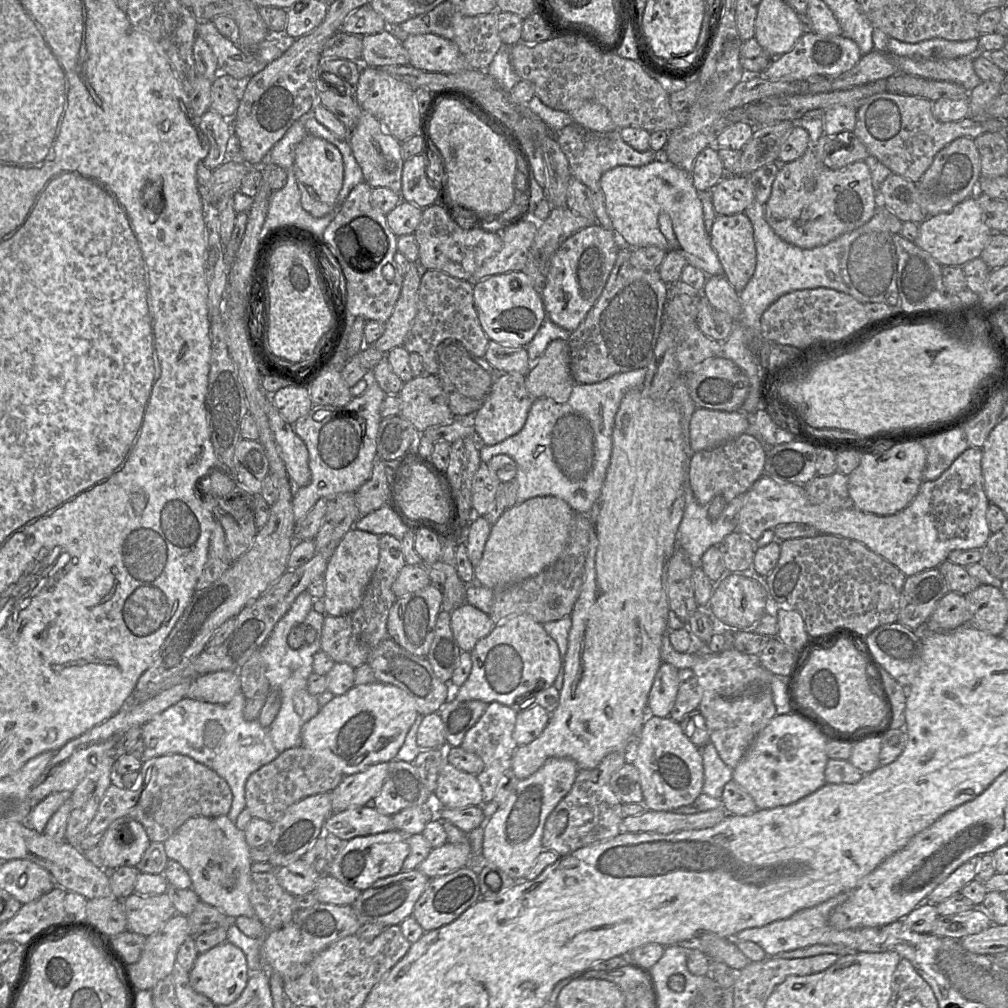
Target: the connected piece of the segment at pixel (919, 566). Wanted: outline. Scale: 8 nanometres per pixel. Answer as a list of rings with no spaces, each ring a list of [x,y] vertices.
[[[968,447],[936,480],[923,482],[912,501],[900,512],[879,516],[856,508],[832,510],[811,503],[801,484],[781,483],[766,475],[760,477],[744,494],[737,531],[757,541],[767,530],[788,523],[803,523],[818,530],[820,534],[835,535],[858,541],[874,553],[896,566],[907,576],[937,568],[948,559],[953,550],[981,549],[992,534],[986,520],[989,501],[983,488],[981,470],[982,448]]]

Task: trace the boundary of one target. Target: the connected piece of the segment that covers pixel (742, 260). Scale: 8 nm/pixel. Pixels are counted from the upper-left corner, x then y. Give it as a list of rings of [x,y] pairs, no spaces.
[[[745,213],[717,215],[710,232],[710,241],[723,267],[724,276],[740,293],[752,278],[757,264],[753,225]]]

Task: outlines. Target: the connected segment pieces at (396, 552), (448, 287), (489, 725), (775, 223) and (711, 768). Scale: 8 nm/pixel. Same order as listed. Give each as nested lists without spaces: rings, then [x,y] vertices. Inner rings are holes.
[[[390,534],[379,536],[379,562],[359,608],[345,616],[325,615],[321,651],[327,653],[335,663],[347,663],[357,668],[367,663],[374,648],[388,637],[387,620],[390,609],[397,600],[392,585],[405,564],[402,542]]]
[[[428,269],[420,279],[417,296],[417,313],[403,342],[409,352],[418,353],[428,374],[437,373],[435,352],[446,339],[456,339],[472,354],[485,355],[488,337],[481,327],[474,307],[473,286],[468,280],[454,278],[447,273]]]
[[[499,702],[488,704],[484,714],[465,734],[461,748],[478,755],[484,762],[484,769],[476,777],[483,791],[483,804],[494,799],[497,785],[504,772],[511,768],[512,757],[518,744],[513,738],[518,711]]]
[[[812,146],[798,159],[780,164],[765,204],[765,218],[785,242],[802,249],[823,246],[867,223],[879,208],[879,193],[872,185],[865,161],[832,170],[815,155]]]
[[[711,742],[701,748],[701,754],[704,768],[702,793],[721,799],[724,786],[732,780],[733,769],[723,762]]]

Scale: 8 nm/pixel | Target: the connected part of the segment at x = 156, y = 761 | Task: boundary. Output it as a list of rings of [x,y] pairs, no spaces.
[[[181,754],[151,758],[142,762],[135,788],[125,789],[117,781],[112,782],[95,816],[74,838],[73,845],[81,852],[97,846],[109,825],[121,817],[131,817],[140,822],[151,842],[163,843],[189,818],[227,815],[232,799],[228,783],[194,759]]]

